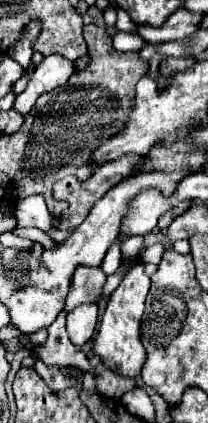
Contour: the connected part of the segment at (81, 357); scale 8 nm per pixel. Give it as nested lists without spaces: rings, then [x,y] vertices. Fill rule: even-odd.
[[[61,311],[57,319],[47,327],[49,337],[43,343],[43,347],[35,351],[35,355],[43,359],[47,365],[77,365],[83,371],[95,375],[93,365],[89,363],[85,353],[73,347],[73,343],[69,341],[67,331],[65,331],[65,317],[67,317],[67,311]]]

